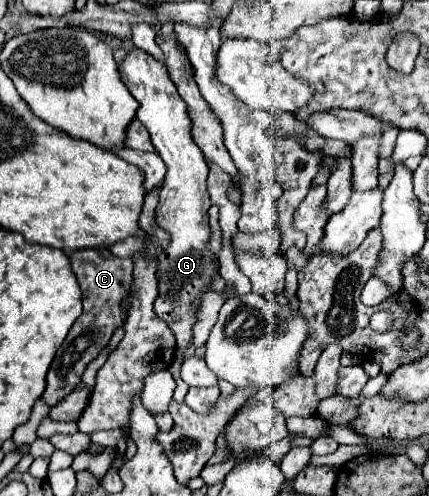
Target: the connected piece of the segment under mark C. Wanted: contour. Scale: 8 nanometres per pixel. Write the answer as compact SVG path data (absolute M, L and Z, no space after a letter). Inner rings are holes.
M81 249L71 253L69 259L73 265L73 273L77 275L77 281L83 291L83 313L73 323L67 339L59 347L49 367L47 389L43 393L49 405L57 405L63 397L67 397L75 389L87 363L101 353L101 349L109 343L113 331L125 321L125 315L119 305L121 305L121 299L129 293L129 287L133 281L133 261L113 257L109 249Z

